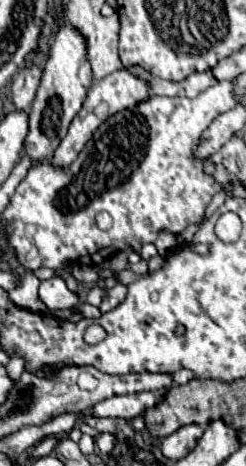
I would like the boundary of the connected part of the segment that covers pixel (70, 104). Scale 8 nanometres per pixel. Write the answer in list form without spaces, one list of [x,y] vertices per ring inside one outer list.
[[[69,24],[61,26],[57,36],[53,38],[49,60],[43,70],[41,86],[37,90],[37,96],[29,112],[29,134],[25,138],[25,154],[33,162],[43,162],[51,158],[51,154],[67,134],[67,128],[73,116],[81,110],[81,104],[85,100],[87,88],[91,86],[91,80],[93,76],[91,76],[91,66],[87,62],[85,38]]]

